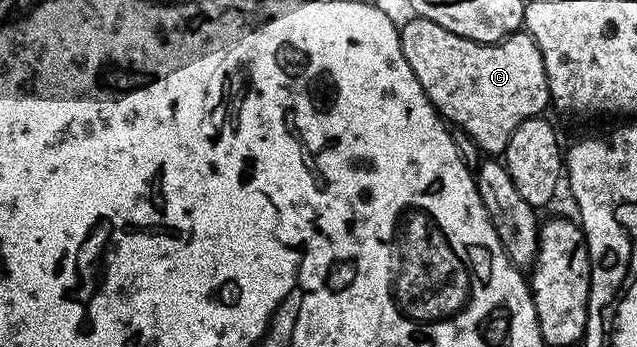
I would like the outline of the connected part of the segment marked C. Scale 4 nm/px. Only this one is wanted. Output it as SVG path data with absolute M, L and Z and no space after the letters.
M410 16L406 23L401 23L400 44L404 60L408 60L416 80L420 80L435 110L451 127L464 128L483 155L505 155L508 140L512 140L512 132L516 132L524 120L539 117L545 111L542 109L551 105L544 56L540 56L536 40L528 33L510 34L501 44L473 42L448 32L448 28L440 28L440 24L432 24L432 20Z

